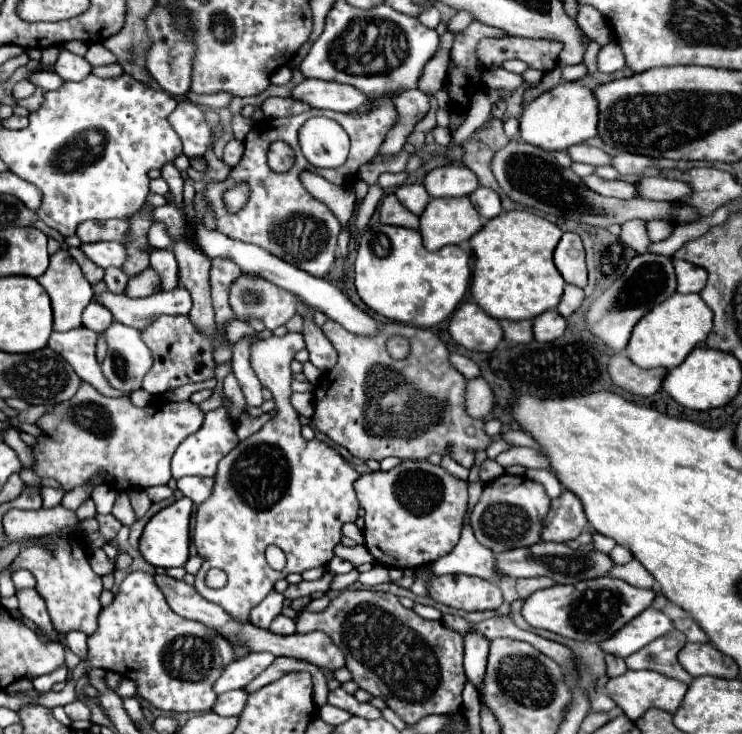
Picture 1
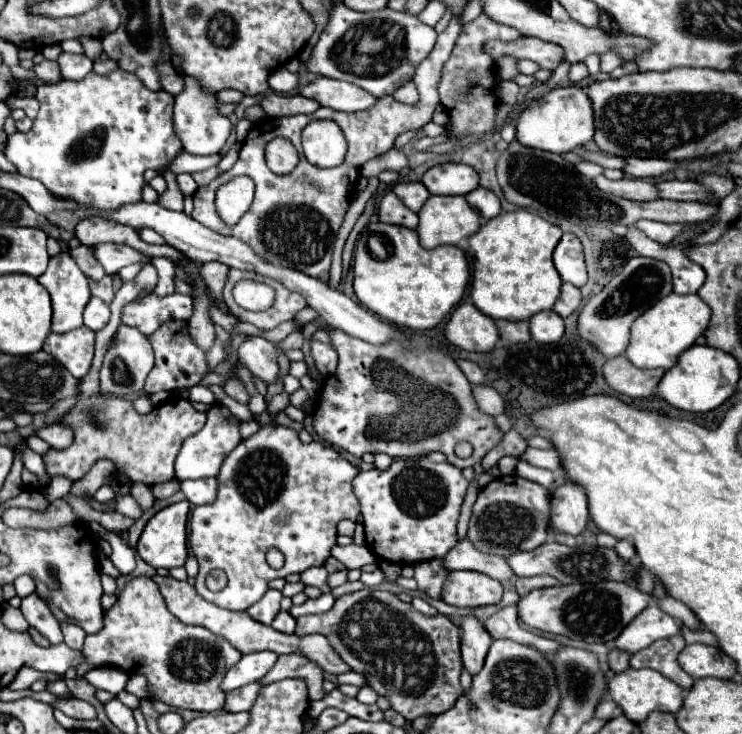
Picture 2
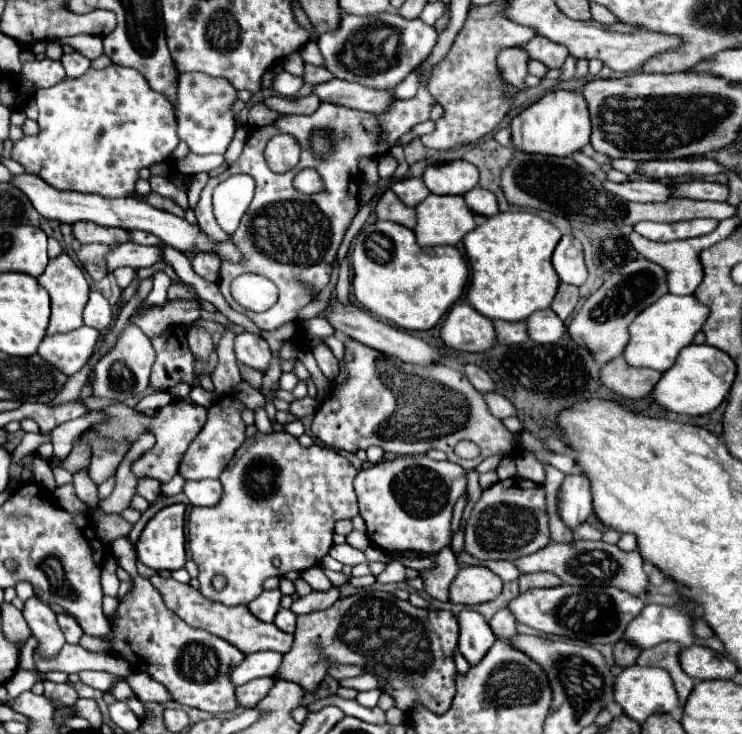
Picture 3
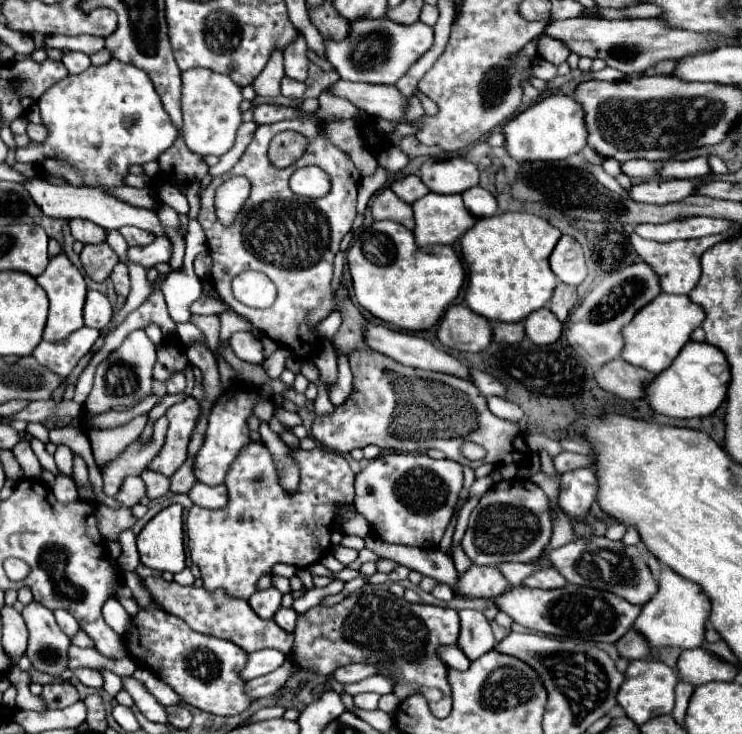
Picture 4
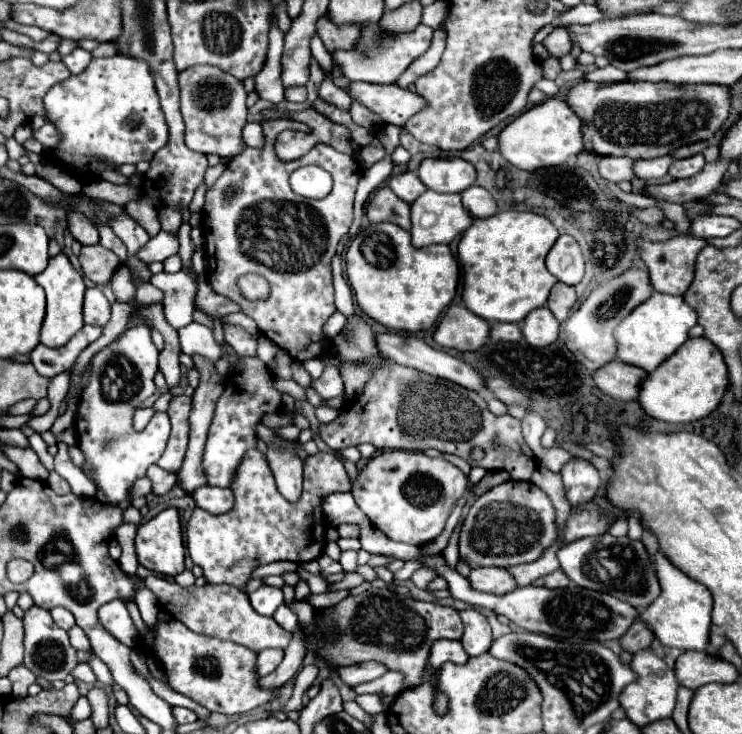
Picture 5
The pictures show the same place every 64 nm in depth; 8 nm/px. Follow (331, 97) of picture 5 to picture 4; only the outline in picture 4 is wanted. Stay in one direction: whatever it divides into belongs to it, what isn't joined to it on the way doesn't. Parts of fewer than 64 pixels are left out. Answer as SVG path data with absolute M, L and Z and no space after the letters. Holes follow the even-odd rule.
M328 90L320 94L320 108L308 116L308 118L294 118L294 120L282 120L268 126L258 126L250 146L238 160L238 164L228 170L222 176L216 176L206 190L202 192L200 200L200 214L198 222L202 224L206 232L208 252L214 258L212 266L212 280L216 292L224 298L224 302L238 312L240 316L248 318L256 328L260 328L268 338L282 342L288 346L296 356L304 358L316 350L318 336L314 334L312 326L318 324L322 318L326 318L332 310L332 270L334 270L334 256L340 250L342 238L350 232L350 226L356 218L356 203L360 173L354 166L350 156L342 152L338 146L334 146L328 136L324 134L324 124L328 124L332 118L330 112L342 112L342 120L354 120L358 116L358 110L344 98L332 96ZM282 130L294 130L306 136L310 146L306 148L306 154L302 160L298 160L294 166L278 170L268 160L268 144L274 138L274 134ZM302 166L318 166L330 176L330 192L322 198L304 198L296 196L288 186L288 180L292 172L296 172ZM230 176L246 176L252 182L252 194L242 208L242 212L236 218L236 224L232 228L224 228L214 210L214 190L228 180ZM244 270L256 270L264 272L278 288L276 302L266 310L254 310L244 304L240 304L232 296L230 282L234 276L238 276Z

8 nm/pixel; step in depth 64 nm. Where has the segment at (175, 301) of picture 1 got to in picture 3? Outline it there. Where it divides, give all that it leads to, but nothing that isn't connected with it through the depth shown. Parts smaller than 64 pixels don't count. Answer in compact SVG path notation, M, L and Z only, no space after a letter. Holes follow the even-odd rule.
M166 300L160 306L150 306L130 316L130 322L136 324L146 336L154 338L160 335L170 324L192 324L202 314L200 302L196 300Z

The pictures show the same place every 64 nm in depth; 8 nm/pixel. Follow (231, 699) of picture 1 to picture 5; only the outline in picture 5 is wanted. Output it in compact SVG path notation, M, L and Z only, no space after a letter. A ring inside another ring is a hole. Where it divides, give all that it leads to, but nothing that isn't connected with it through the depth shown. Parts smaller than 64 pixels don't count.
M300 628L294 632L292 642L284 652L286 654L284 654L282 664L272 674L260 678L260 688L280 688L298 672L298 668L302 666L304 654L306 654L306 638Z

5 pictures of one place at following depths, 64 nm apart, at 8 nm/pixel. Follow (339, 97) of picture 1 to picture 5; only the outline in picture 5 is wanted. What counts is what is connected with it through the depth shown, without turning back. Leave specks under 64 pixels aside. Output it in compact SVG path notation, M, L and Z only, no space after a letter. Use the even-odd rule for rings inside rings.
M350 82L348 96L364 104L368 110L378 114L384 124L404 126L408 118L426 108L426 100L410 90L402 90L396 84L364 84Z

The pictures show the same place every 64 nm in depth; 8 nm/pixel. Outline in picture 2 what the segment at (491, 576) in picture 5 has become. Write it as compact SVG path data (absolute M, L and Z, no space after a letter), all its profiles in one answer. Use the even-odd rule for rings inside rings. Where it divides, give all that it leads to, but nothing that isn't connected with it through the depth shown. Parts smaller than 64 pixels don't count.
M450 572L440 598L460 608L490 606L502 600L502 584L478 572Z

